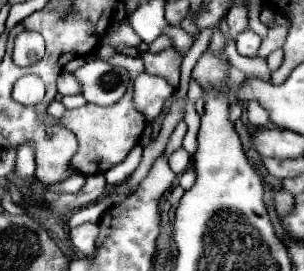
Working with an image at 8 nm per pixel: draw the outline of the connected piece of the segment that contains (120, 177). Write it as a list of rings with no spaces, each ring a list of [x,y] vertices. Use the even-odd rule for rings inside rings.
[[[134,148],[134,150],[126,156],[126,160],[124,160],[122,164],[118,164],[118,166],[114,166],[112,170],[106,172],[108,184],[110,184],[110,186],[118,186],[118,184],[126,182],[126,180],[132,176],[132,172],[138,168],[140,158],[142,158],[142,150],[140,150],[140,148]]]

